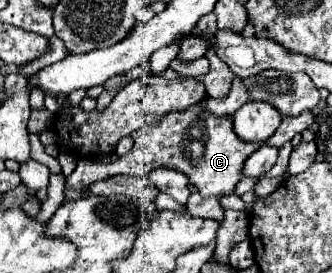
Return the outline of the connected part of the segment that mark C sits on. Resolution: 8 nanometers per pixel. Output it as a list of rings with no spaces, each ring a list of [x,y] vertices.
[[[191,107],[185,111],[171,111],[155,127],[137,129],[133,133],[133,139],[135,139],[135,147],[113,165],[101,165],[91,159],[79,159],[77,169],[65,179],[65,199],[77,199],[77,195],[73,195],[77,187],[85,187],[85,183],[95,183],[97,179],[105,179],[105,175],[141,177],[141,175],[149,175],[153,167],[167,167],[185,173],[189,181],[197,185],[201,197],[231,195],[237,183],[245,177],[243,175],[245,159],[259,147],[259,143],[245,143],[237,139],[229,117],[213,117],[203,111],[199,113],[197,109]]]

